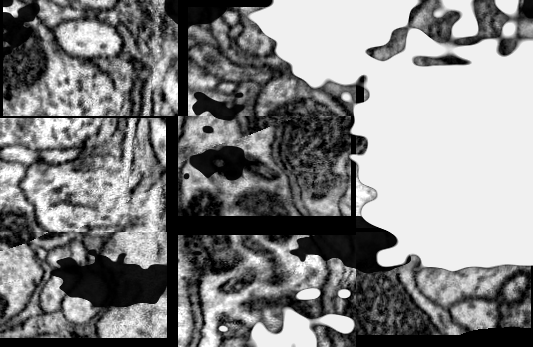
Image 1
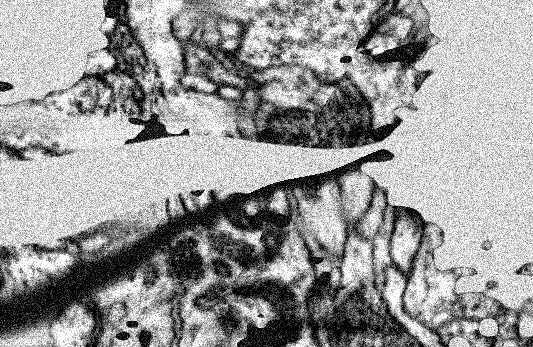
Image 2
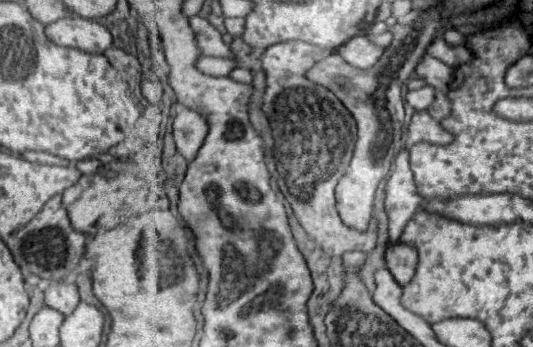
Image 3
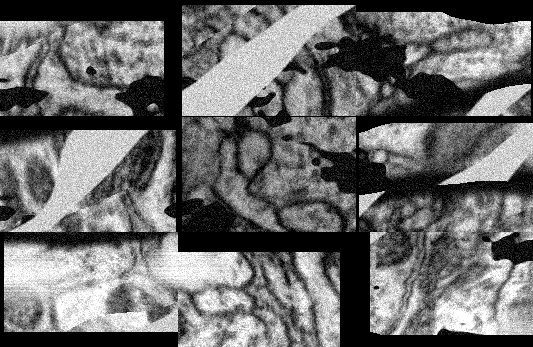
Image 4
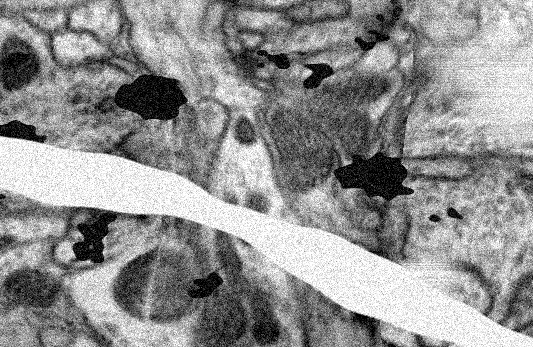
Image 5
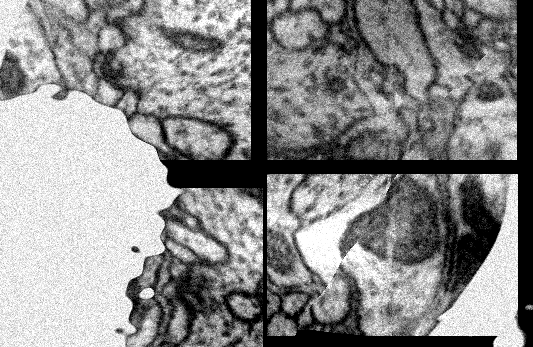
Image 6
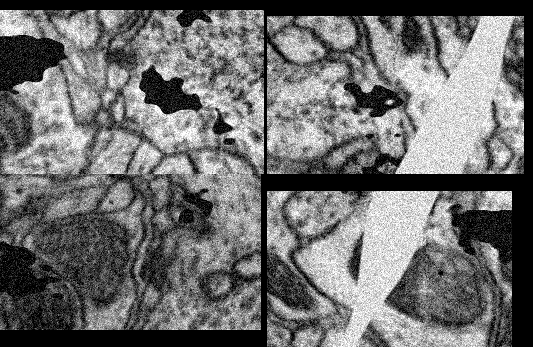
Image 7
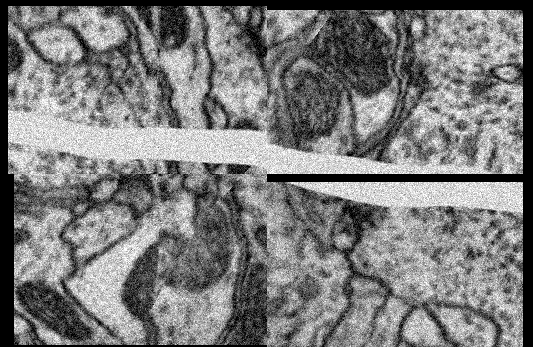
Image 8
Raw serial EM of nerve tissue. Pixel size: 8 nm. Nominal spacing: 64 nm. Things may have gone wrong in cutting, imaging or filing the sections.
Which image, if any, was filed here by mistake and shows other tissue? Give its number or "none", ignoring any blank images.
none

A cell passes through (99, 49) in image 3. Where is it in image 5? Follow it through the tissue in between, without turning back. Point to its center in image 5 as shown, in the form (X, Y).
(69, 47)

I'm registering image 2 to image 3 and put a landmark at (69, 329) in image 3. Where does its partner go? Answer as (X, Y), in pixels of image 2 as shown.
(62, 332)

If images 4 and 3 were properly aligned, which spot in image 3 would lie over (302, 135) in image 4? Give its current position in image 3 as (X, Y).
(444, 246)

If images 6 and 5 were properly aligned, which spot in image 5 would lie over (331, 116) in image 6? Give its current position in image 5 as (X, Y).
(103, 133)

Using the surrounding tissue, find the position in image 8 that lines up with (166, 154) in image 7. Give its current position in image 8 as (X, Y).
(409, 306)

